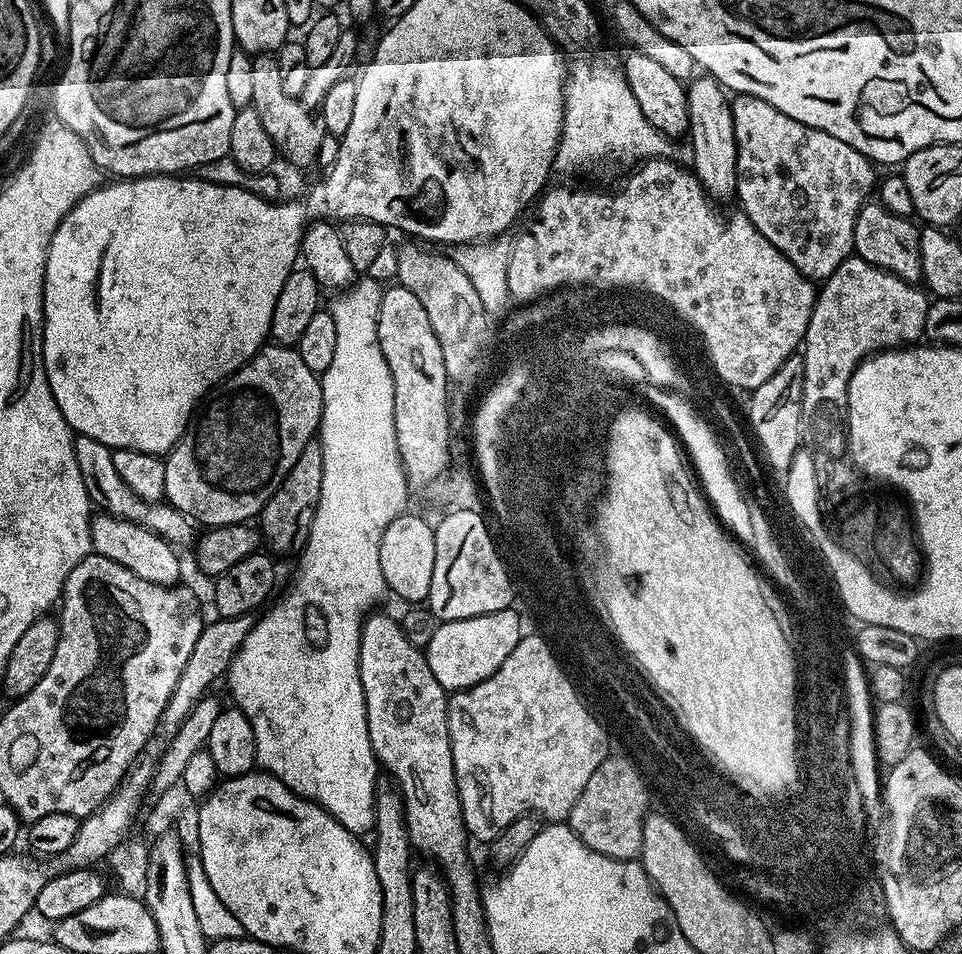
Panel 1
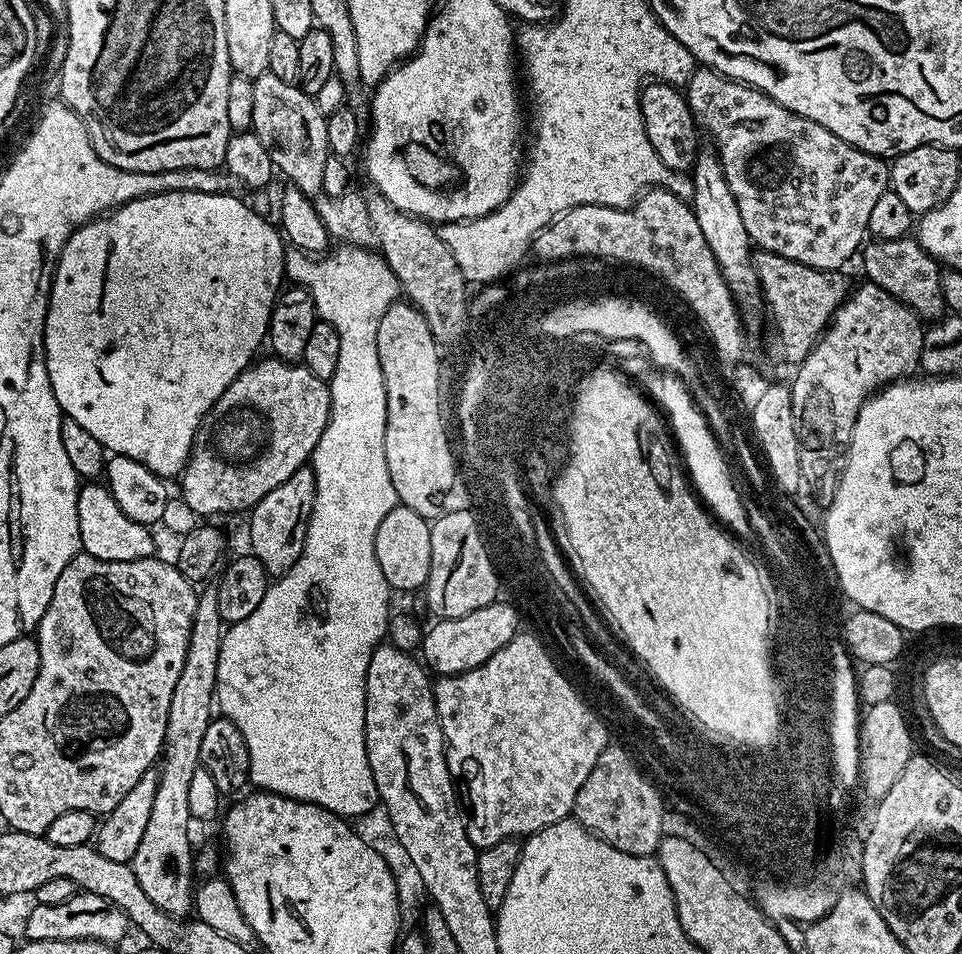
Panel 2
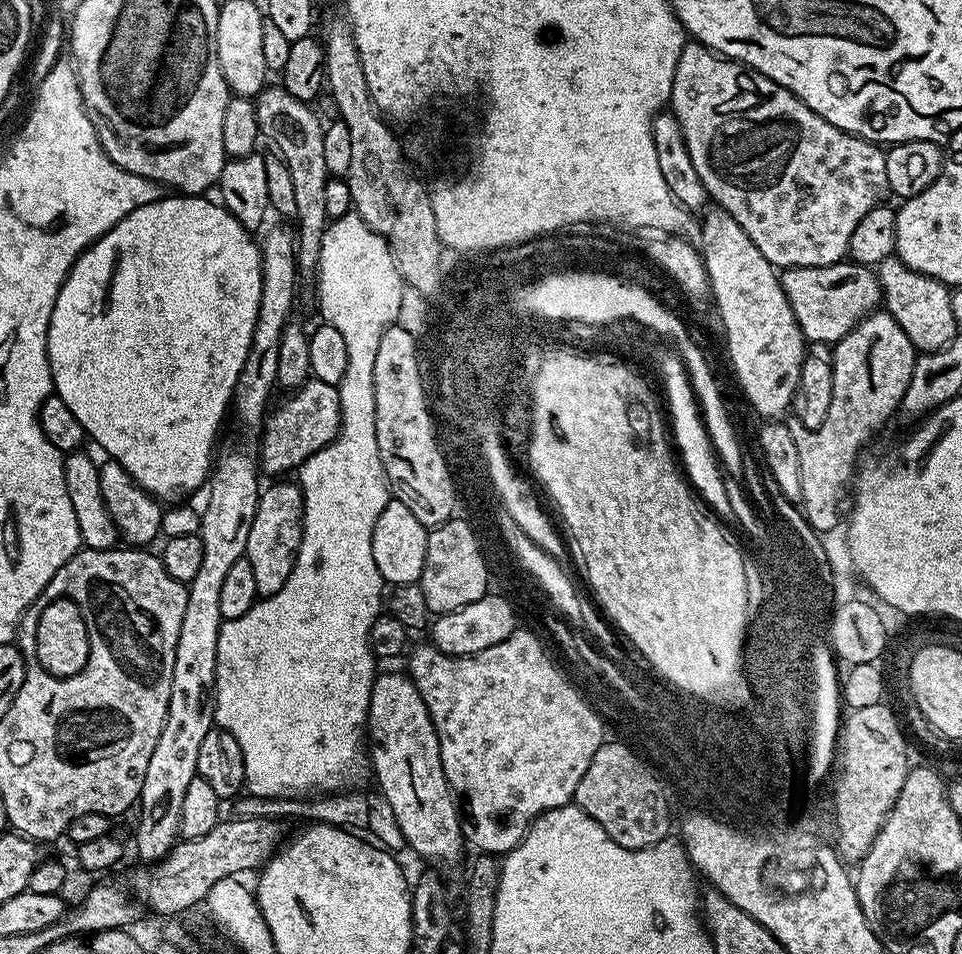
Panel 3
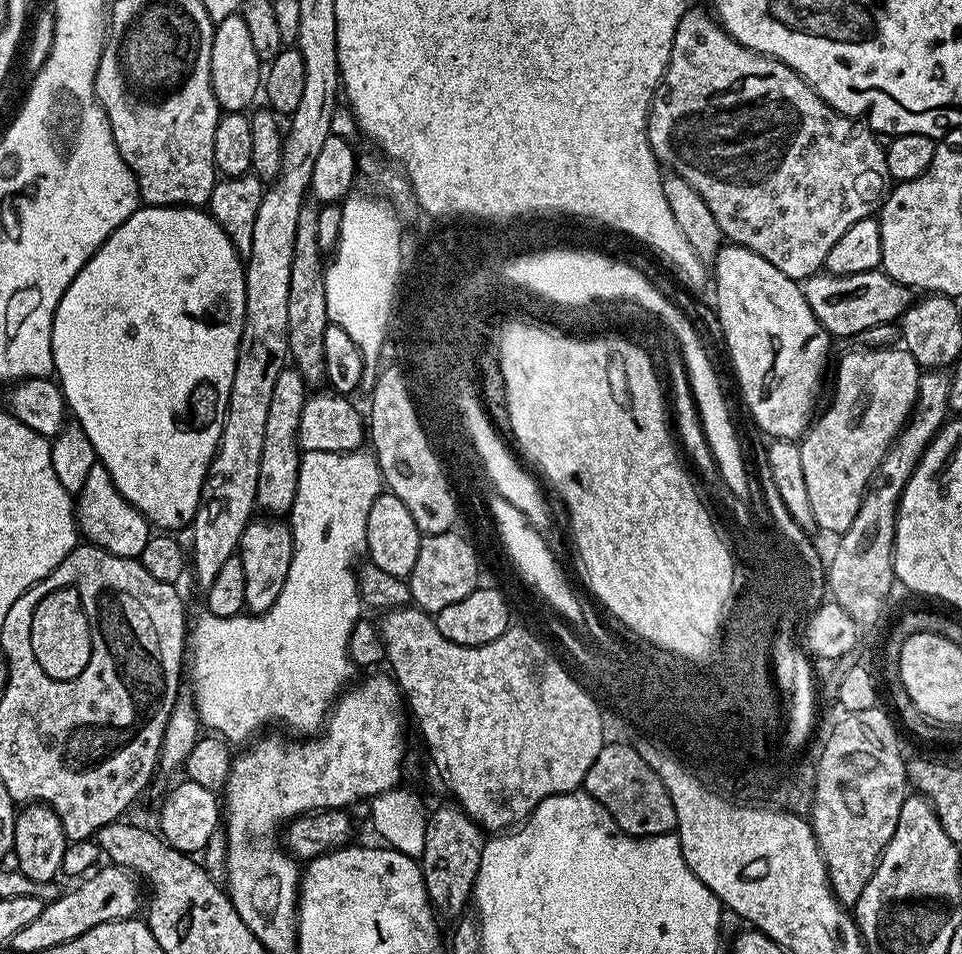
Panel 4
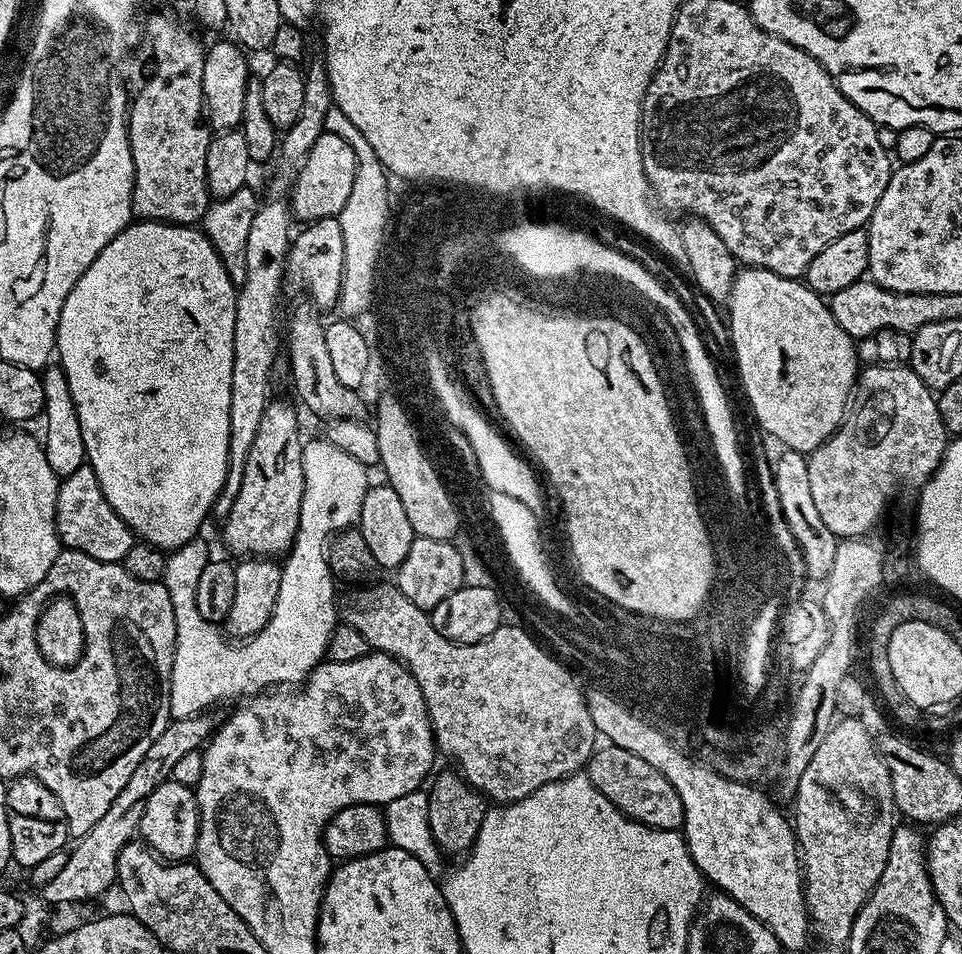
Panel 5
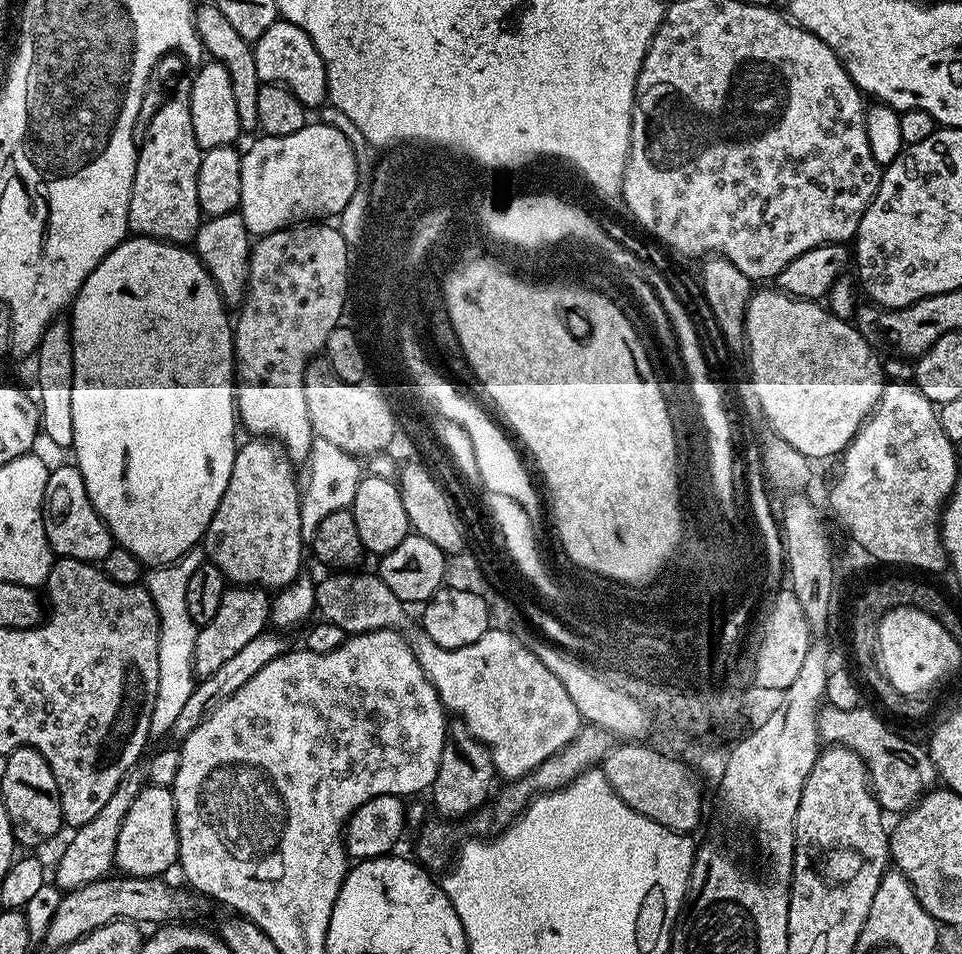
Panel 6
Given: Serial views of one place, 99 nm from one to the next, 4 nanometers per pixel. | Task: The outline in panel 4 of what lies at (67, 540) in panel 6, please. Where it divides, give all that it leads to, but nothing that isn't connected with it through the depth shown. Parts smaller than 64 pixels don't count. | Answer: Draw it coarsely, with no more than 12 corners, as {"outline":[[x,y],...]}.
{"outline":[[97,462],[75,497],[79,535],[131,560],[149,522]]}

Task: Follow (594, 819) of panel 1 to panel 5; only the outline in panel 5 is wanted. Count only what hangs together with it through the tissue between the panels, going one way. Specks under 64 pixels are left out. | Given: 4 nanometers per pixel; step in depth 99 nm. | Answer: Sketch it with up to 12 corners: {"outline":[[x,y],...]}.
{"outline":[[605,743],[586,774],[624,815],[683,829],[678,790],[630,750]]}

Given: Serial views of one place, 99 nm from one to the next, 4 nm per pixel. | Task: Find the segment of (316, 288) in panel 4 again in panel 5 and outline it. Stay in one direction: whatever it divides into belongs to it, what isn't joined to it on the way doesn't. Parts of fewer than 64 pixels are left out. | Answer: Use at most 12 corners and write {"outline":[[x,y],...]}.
{"outline":[[311,299],[288,316],[295,399],[328,420],[355,417],[357,389],[342,386]]}

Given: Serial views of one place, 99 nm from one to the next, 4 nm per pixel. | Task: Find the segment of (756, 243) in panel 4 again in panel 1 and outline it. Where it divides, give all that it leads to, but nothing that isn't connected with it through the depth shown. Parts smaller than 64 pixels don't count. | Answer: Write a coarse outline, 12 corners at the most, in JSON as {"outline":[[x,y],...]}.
{"outline":[[730,103],[736,200],[802,275],[853,255],[873,161]]}

